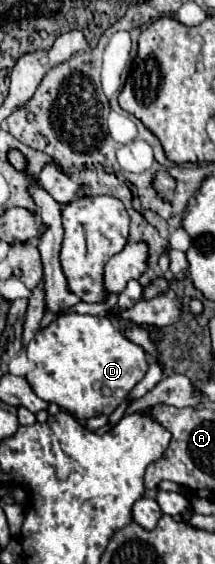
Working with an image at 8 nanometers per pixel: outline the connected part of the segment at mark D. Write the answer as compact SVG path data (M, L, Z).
M78 313L58 317L52 327L38 331L28 343L26 355L34 363L26 375L34 393L48 403L58 403L76 419L90 419L98 413L110 415L148 369L144 349L124 339L110 319Z

